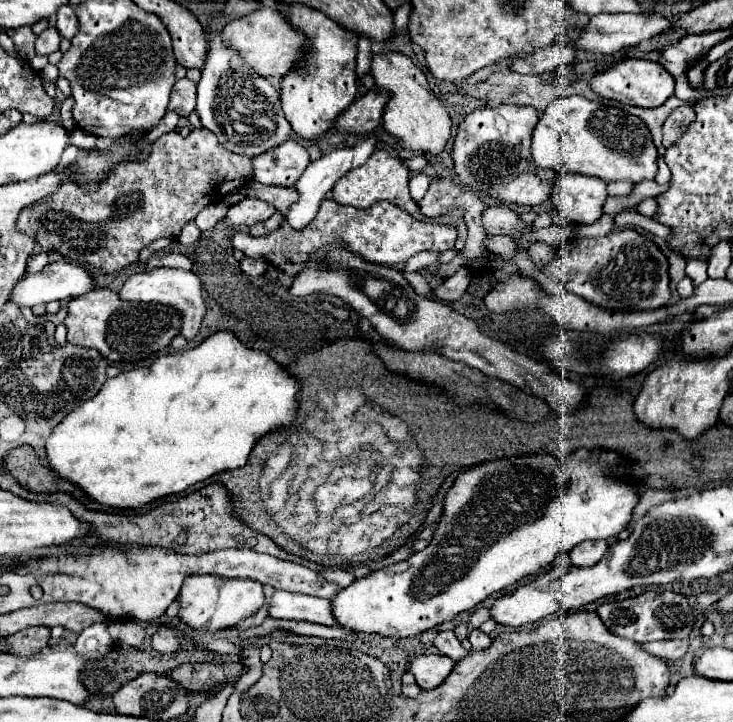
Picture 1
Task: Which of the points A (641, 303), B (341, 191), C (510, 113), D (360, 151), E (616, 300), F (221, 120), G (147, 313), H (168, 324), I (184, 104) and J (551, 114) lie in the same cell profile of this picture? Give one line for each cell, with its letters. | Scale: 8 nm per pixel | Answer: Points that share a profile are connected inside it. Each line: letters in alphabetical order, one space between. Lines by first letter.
A E
B
C
D
F
G H
I
J

